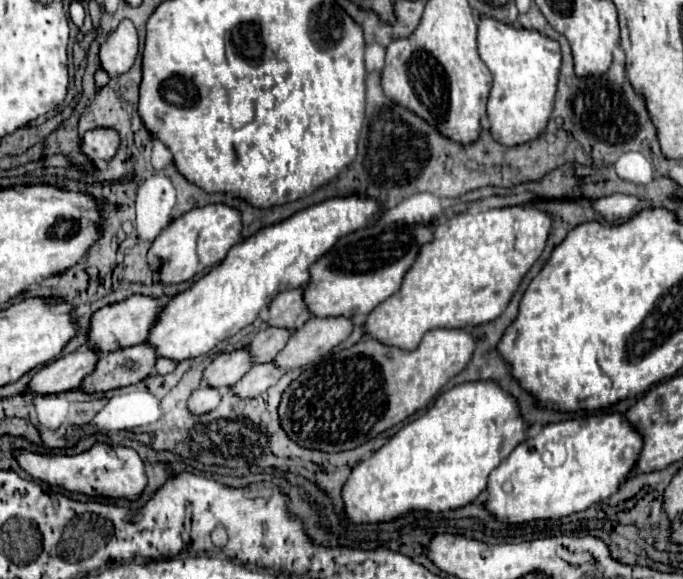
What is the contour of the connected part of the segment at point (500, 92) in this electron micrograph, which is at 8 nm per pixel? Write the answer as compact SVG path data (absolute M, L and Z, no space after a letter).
M488 16L478 18L478 54L492 72L492 88L488 96L490 132L504 146L528 142L544 132L552 112L558 68L560 44L554 38L540 34L536 28L522 28L518 24L504 24Z

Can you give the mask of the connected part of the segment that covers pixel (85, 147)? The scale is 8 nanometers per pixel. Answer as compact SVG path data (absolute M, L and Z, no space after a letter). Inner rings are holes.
M94 128L82 138L82 152L92 160L110 160L120 146L120 136L114 128Z

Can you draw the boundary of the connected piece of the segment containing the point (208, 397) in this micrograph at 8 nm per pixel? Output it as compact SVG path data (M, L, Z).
M202 384L188 398L188 408L190 408L190 412L204 414L204 412L210 412L212 408L216 408L220 404L220 400L222 400L222 394L220 394L218 388Z

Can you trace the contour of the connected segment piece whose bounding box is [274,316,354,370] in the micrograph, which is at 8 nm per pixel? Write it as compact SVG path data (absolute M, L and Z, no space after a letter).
M344 316L336 318L312 318L292 334L286 348L274 358L284 370L300 368L326 356L332 348L344 342L354 330L354 322Z

